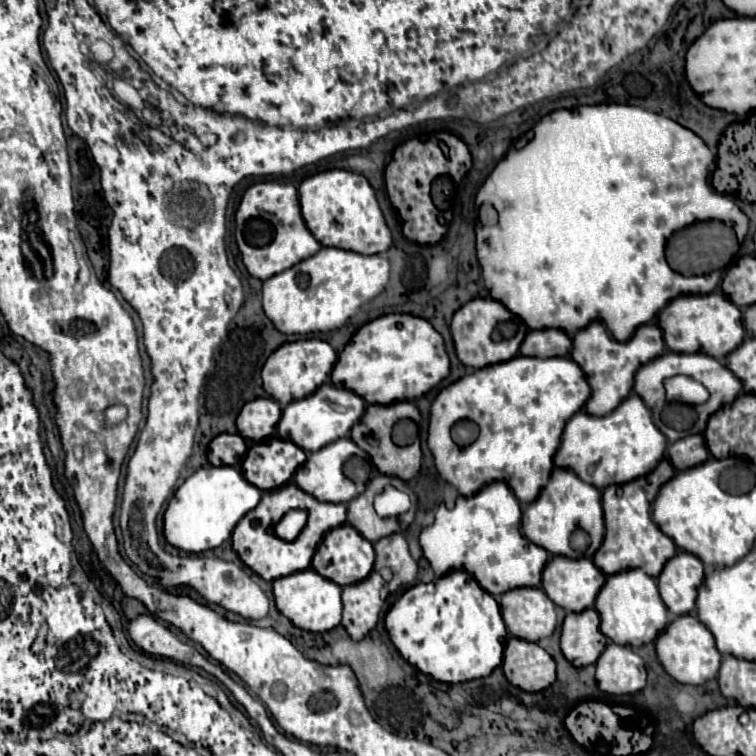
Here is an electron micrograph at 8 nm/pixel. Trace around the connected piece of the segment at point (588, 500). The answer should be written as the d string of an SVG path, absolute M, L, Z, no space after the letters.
M554 468L540 496L526 506L522 514L522 532L526 538L530 538L530 542L542 546L550 554L578 558L580 554L574 552L568 544L570 534L578 526L584 526L584 530L592 536L592 554L594 554L594 550L602 544L602 536L604 536L604 514L602 514L600 492L594 486L582 482L574 472L566 468Z

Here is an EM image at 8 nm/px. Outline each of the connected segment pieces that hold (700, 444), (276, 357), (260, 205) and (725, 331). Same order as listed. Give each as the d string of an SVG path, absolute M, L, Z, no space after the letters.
M692 434L692 436L686 436L686 438L670 444L666 454L676 470L686 470L686 468L692 468L692 466L708 460L706 440L700 434Z
M310 338L310 340L288 342L282 344L278 350L274 350L266 360L262 368L262 386L280 406L288 406L292 400L306 398L306 394L312 394L320 384L324 384L334 362L336 352L324 340Z
M258 182L244 192L236 210L236 244L248 274L258 280L266 280L322 248L302 220L296 188L284 182Z
M682 294L670 300L658 314L658 326L662 330L664 342L672 352L700 352L712 358L724 360L730 350L736 350L744 340L742 310L734 306L724 294Z

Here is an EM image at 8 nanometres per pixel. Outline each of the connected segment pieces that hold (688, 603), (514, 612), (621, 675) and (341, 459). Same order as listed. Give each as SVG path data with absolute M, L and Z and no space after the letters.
M678 550L658 576L658 590L666 608L676 616L688 614L694 608L702 578L704 564L700 562L700 558L690 552Z
M518 588L508 590L500 598L502 618L512 636L538 642L556 628L554 602L540 588Z
M610 642L596 662L596 682L608 694L634 694L646 686L644 662L632 648Z
M338 438L330 444L326 444L322 450L312 452L308 456L308 460L298 468L294 482L298 484L298 488L302 488L304 492L308 492L310 496L314 496L320 502L346 504L352 498L356 498L358 494L362 494L362 490L370 482L372 474L374 474L374 466L370 462L370 456L360 446L356 446L350 438Z

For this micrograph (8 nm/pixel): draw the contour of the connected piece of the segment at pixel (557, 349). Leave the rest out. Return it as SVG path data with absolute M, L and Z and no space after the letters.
M530 330L520 346L520 354L550 358L550 356L568 356L572 340L564 330Z

